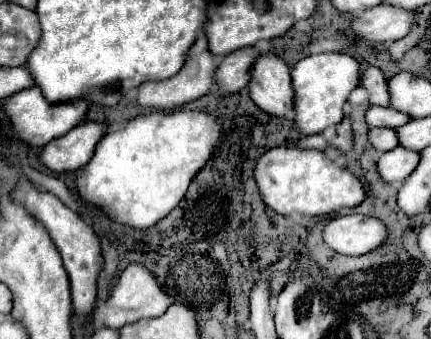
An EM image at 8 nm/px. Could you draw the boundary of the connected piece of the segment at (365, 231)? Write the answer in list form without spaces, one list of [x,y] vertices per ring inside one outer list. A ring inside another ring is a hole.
[[[371,215],[335,217],[323,231],[325,243],[343,255],[363,255],[387,239],[387,227]]]

